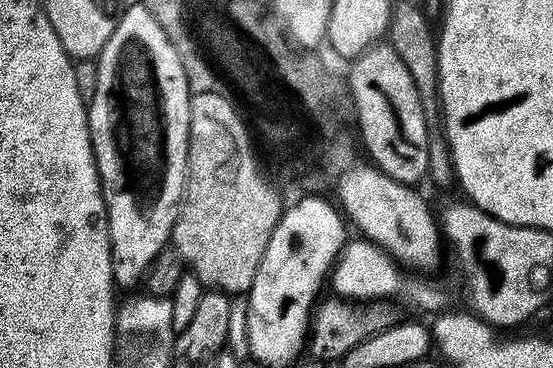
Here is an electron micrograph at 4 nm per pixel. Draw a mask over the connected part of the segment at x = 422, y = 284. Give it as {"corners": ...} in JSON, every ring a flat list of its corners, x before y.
{"corners":[[364,238,350,239,337,257,331,273,331,288,338,297,352,302,368,302,372,300,386,300,393,296,402,296,409,304,422,308,425,312,437,312,445,304,445,292,435,281,425,279,417,274,405,277,396,260,378,244]]}

